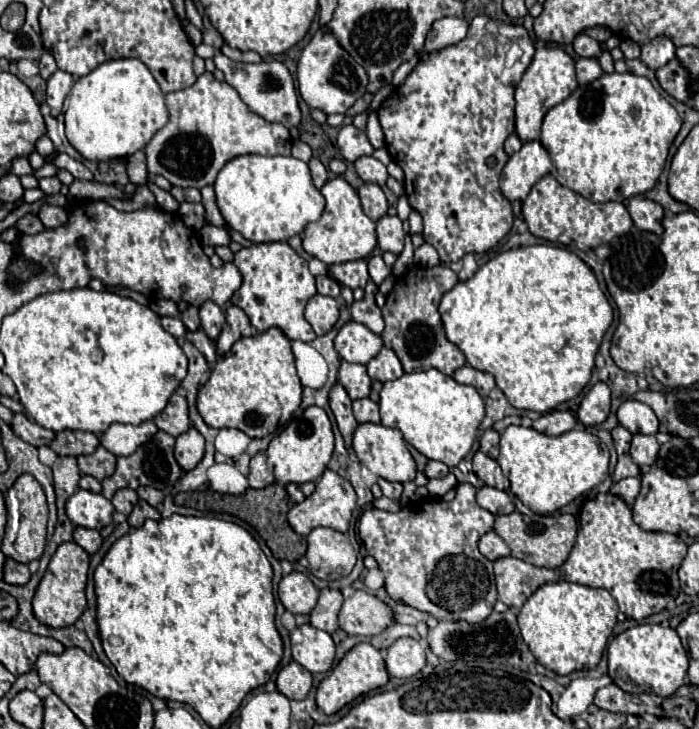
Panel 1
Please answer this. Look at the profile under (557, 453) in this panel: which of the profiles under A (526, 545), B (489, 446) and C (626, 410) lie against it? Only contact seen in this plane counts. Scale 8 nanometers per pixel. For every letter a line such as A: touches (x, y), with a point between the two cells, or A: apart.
A: touches (542, 514)
B: touches (498, 446)
C: apart

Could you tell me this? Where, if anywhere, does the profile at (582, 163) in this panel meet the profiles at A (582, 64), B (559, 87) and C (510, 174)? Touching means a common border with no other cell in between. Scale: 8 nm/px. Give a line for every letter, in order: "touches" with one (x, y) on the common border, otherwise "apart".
A: touches (591, 81)
B: touches (552, 107)
C: touches (548, 155)

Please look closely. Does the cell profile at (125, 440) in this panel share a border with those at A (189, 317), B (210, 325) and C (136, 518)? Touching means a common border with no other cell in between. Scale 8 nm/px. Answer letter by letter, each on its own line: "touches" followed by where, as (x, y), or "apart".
A: apart
B: apart
C: apart

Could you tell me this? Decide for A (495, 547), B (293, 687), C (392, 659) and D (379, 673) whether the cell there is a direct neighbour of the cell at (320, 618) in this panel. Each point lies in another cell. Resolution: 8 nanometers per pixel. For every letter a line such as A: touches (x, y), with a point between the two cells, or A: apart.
A: apart
B: apart
C: apart
D: apart

